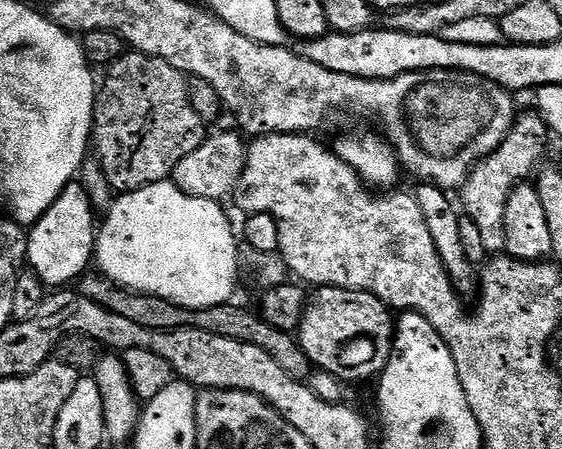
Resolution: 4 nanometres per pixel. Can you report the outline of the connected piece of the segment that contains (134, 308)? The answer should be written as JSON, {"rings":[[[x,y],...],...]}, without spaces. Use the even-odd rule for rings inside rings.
{"rings":[[[89,270],[80,277],[78,290],[86,298],[98,302],[98,306],[102,306],[114,314],[122,314],[122,318],[130,318],[130,322],[138,322],[138,326],[146,326],[150,330],[193,328],[194,330],[206,330],[210,334],[218,334],[222,338],[234,338],[243,344],[258,346],[262,350],[266,350],[266,354],[270,354],[270,358],[274,358],[274,362],[278,362],[278,366],[282,366],[282,370],[286,370],[286,374],[290,374],[290,378],[295,380],[307,381],[314,371],[314,365],[308,359],[306,350],[302,350],[299,339],[293,333],[283,332],[270,326],[263,316],[257,314],[253,309],[252,313],[248,308],[239,308],[236,302],[209,308],[178,306],[174,302],[166,302],[166,298],[158,298],[145,292],[131,292],[128,288],[114,283],[110,277],[96,270]]]}

